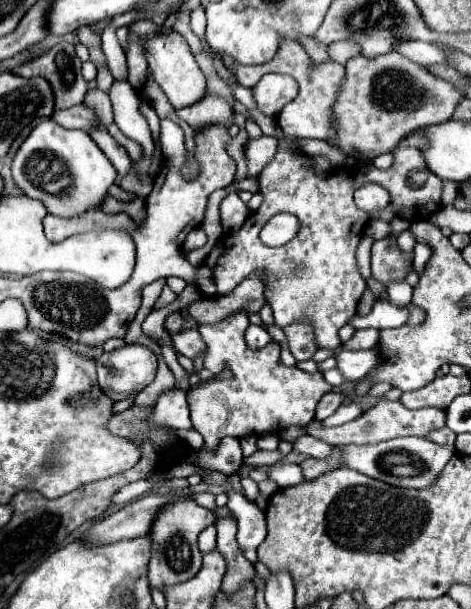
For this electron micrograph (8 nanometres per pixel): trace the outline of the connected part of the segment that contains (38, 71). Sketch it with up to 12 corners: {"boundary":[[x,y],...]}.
{"boundary":[[62,41],[20,77],[44,77],[54,111],[82,103],[88,91],[74,45]]}

